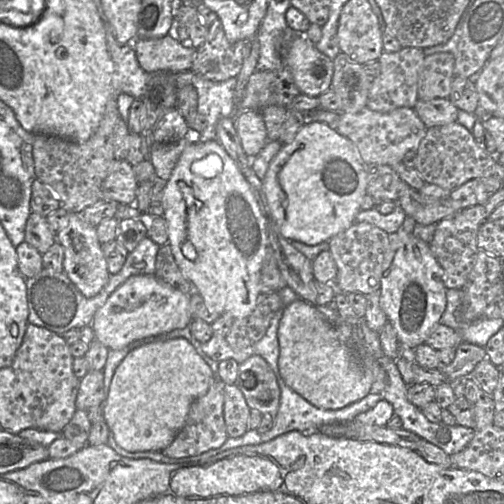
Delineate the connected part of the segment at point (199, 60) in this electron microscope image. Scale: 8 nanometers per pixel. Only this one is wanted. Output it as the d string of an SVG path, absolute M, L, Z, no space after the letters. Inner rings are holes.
M216 19L208 27L205 42L196 49L191 72L214 82L236 78L242 69L246 42L230 43L221 21Z

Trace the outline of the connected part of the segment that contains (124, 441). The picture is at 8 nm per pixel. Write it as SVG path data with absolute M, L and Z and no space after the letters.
M185 338L149 343L129 352L113 375L103 416L115 441L125 450L160 451L168 447L185 425L192 403L205 395L215 374Z

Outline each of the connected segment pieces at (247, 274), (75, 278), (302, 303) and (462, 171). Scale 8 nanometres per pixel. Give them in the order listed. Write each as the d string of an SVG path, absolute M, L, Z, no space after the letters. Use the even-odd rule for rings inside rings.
M217 140L190 142L183 150L171 176L167 180L163 195L163 208L163 217L167 223L168 242L175 262L185 279L190 281L195 290L203 297L206 306L220 315L230 314L235 319L249 316L255 309L257 298L260 294L260 271L268 248L269 220L262 214L248 181ZM179 181L185 182L192 189L192 194L183 194L178 185Z
M69 213L66 226L56 232L56 241L64 249L63 271L85 297L91 298L96 296L109 281L110 273L95 227L87 223L81 214Z
M299 298L284 310L279 322L278 341L280 355L278 366L285 383L319 409L337 410L357 402L368 395L373 383L370 369L362 363L362 353L356 350L356 333L349 326L331 323L315 305Z
M457 122L427 128L416 153L415 169L426 184L453 191L468 181L494 174L497 157L488 154L475 140L472 132Z

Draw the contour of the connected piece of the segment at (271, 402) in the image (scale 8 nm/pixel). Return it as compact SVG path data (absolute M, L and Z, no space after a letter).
M253 355L239 364L237 387L243 393L251 410L276 417L281 391L269 364L259 355Z

